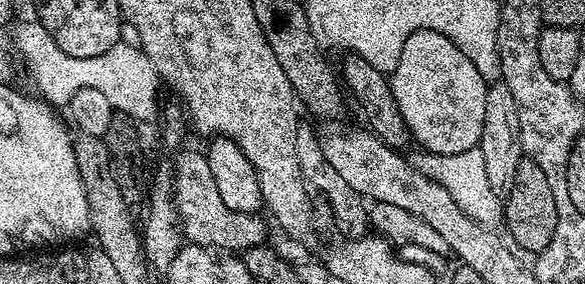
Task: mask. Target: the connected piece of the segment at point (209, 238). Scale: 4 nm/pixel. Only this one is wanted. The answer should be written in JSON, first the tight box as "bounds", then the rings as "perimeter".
{"bounds":[179,155,267,253],"perimeter":[[[183,155],[182,167],[179,167],[179,207],[185,219],[185,227],[181,231],[182,236],[191,243],[210,249],[227,249],[229,253],[241,253],[252,247],[260,246],[267,237],[262,224],[257,219],[235,215],[229,209],[223,207],[213,179],[211,169],[208,168],[206,157],[199,155]]]}

